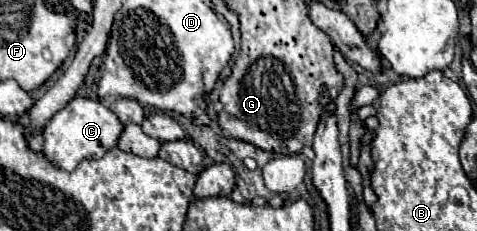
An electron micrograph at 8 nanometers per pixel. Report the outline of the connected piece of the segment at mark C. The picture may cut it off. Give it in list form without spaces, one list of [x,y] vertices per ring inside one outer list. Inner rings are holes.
[[[73,98],[63,110],[59,110],[49,124],[45,126],[45,144],[43,154],[59,168],[71,172],[77,168],[81,160],[97,160],[105,156],[107,150],[117,146],[117,140],[123,132],[123,122],[117,118],[117,114],[107,108],[101,100],[91,98]]]

